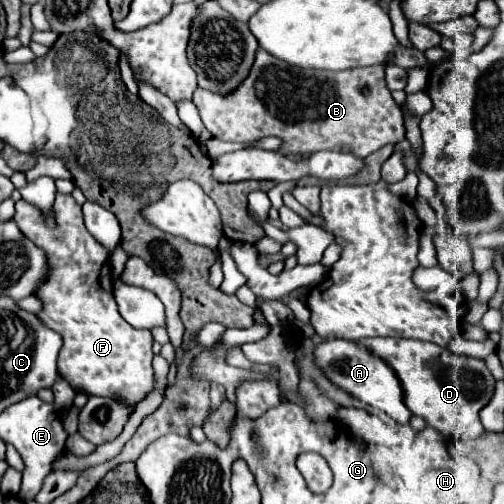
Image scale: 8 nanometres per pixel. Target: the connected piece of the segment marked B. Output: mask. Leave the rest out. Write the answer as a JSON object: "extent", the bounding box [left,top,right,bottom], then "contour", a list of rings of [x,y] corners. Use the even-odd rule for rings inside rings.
{"extent":[193,48,405,158],"contour":[[[259,48],[249,76],[235,90],[217,94],[197,88],[193,104],[215,138],[247,144],[263,136],[277,136],[283,140],[277,150],[283,156],[297,154],[303,144],[331,144],[333,150],[365,158],[389,142],[397,144],[405,136],[403,112],[387,88],[385,66],[381,64],[341,72],[303,70],[279,62]]]}

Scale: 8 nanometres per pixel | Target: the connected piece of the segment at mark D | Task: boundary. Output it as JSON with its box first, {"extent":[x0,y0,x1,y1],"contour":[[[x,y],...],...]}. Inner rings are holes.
{"extent":[357,338,495,440],"contour":[[[363,338],[357,342],[393,368],[403,388],[405,406],[415,416],[421,416],[429,426],[457,440],[473,440],[483,432],[479,410],[491,400],[495,378],[479,358],[455,356],[451,350],[421,340]]]}

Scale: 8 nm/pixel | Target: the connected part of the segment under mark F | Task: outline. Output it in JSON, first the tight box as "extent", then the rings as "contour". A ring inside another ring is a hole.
{"extent":[14,194,155,410],"contour":[[[57,194],[55,220],[57,226],[47,228],[43,216],[39,216],[39,210],[31,208],[23,200],[15,203],[14,221],[19,230],[37,246],[41,246],[49,256],[51,274],[37,290],[37,296],[43,300],[39,318],[43,324],[63,336],[63,346],[59,352],[59,374],[67,378],[75,390],[113,398],[133,410],[155,388],[155,374],[151,368],[151,332],[135,330],[127,326],[123,318],[119,318],[119,310],[111,294],[113,278],[109,254],[87,232],[81,206],[73,200],[71,194]]]}

